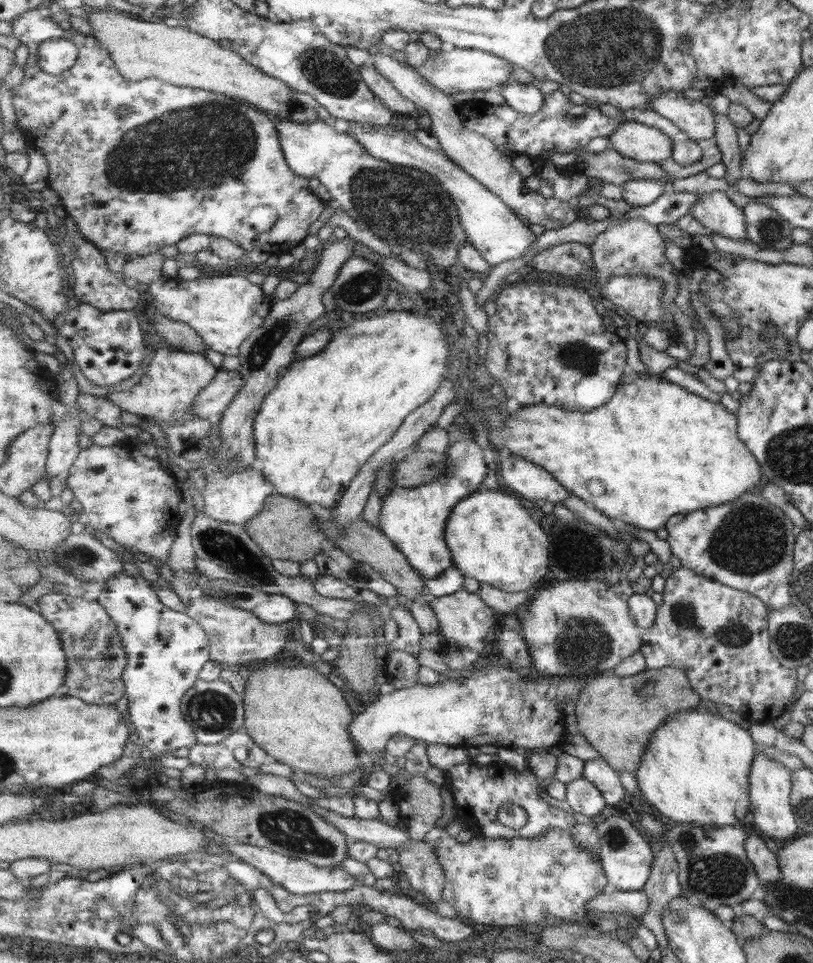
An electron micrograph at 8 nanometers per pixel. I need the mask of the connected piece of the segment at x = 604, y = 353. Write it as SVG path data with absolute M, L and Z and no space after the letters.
M541 283L506 284L496 297L496 312L489 318L487 354L484 366L502 386L506 396L520 406L547 404L563 410L591 411L614 398L627 371L629 349L625 339L607 330L593 308L591 296L585 290L565 286L541 286Z

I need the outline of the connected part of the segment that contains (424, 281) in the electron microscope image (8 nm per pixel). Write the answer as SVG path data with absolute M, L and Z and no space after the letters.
M398 256L383 257L381 267L386 270L393 280L407 289L421 290L421 293L431 290L433 282L431 282L430 272L412 268L399 259Z

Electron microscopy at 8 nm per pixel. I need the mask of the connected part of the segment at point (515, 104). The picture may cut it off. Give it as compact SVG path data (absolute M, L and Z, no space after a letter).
M514 82L498 90L507 99L507 105L531 116L539 114L547 102L546 94L543 94L539 90L538 84L535 83L520 84Z

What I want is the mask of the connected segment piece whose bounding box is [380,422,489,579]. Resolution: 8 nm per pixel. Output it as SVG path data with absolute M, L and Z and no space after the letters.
M452 422L448 427L451 444L447 450L449 468L439 481L431 485L416 488L401 487L389 497L383 499L381 514L381 531L390 538L405 554L423 578L431 579L443 575L454 567L454 553L446 540L446 529L451 514L463 500L479 491L479 486L489 474L485 462L485 452L477 444L473 428L466 423Z

